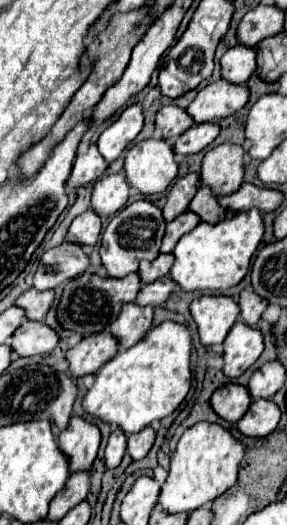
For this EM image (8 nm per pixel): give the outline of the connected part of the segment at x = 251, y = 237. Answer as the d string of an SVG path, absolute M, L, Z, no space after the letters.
M257 208L237 212L219 224L201 222L177 242L173 250L175 264L169 276L183 290L225 290L239 284L245 278L251 258L263 238L263 228L263 212L259 212Z

